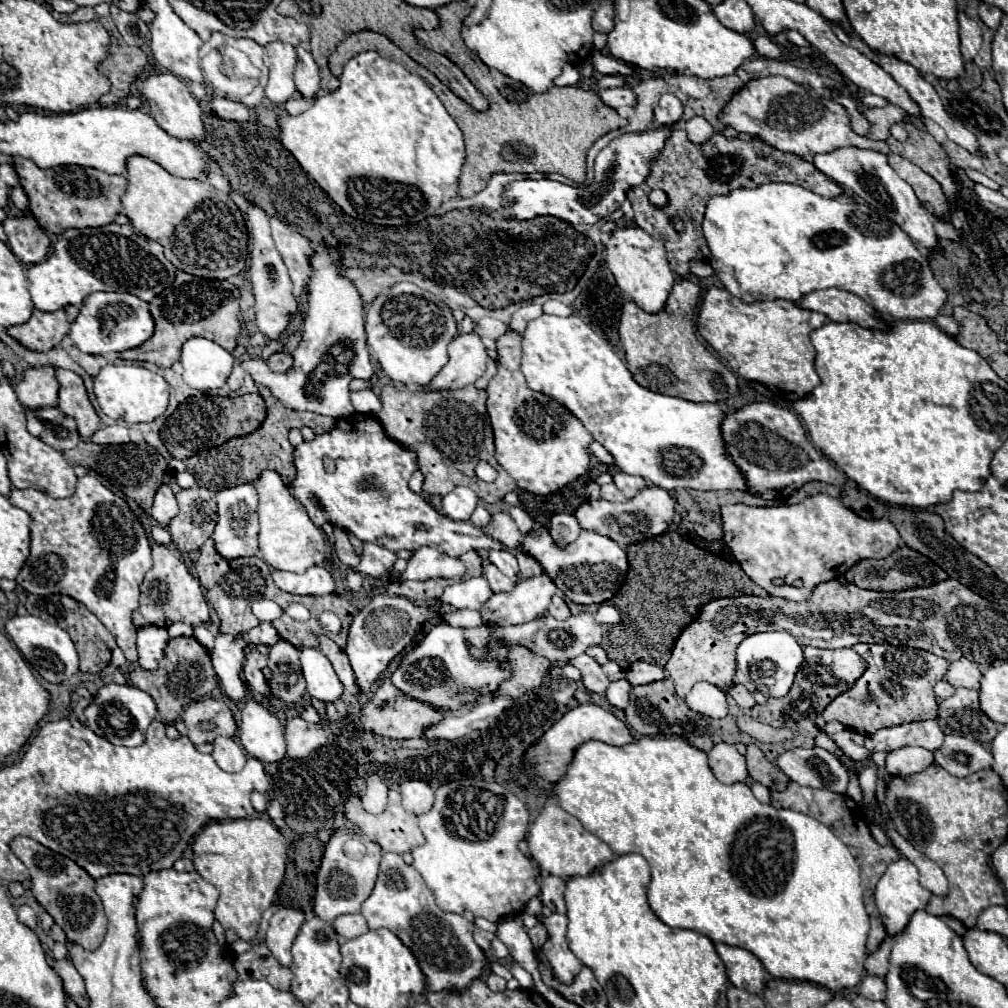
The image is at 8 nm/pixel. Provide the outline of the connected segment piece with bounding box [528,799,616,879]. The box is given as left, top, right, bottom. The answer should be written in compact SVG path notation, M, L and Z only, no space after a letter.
M548 799L542 805L540 815L534 819L534 823L530 823L528 847L532 859L538 863L542 873L558 875L562 879L574 875L590 875L590 871L598 871L598 867L616 859L616 855L610 851L610 847L604 841L586 831L576 817L562 811L554 799Z

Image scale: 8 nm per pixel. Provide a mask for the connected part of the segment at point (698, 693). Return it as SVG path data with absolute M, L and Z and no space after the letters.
M696 683L692 687L692 691L686 697L686 703L692 711L702 713L706 717L712 719L724 719L728 715L728 703L726 703L726 695L710 685L710 683Z

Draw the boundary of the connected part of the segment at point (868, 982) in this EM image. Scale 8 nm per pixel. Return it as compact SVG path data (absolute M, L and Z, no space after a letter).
M866 975L862 979L862 983L858 985L858 993L866 999L872 999L872 1001L884 1001L886 999L886 983L882 977Z

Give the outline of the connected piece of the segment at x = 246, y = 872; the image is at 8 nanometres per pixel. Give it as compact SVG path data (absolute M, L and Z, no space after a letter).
M236 819L216 821L202 827L192 845L192 863L200 877L218 891L216 919L224 929L232 929L240 939L252 941L260 923L260 915L274 903L276 891L286 869L286 839L272 821Z

